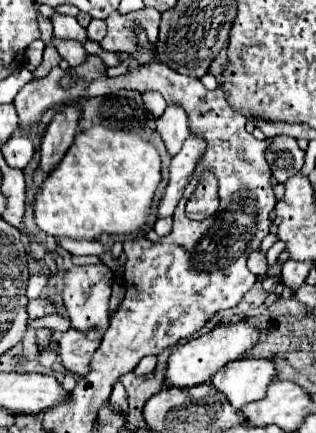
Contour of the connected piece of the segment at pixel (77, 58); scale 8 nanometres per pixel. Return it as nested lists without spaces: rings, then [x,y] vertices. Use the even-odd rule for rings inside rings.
[[[54,38],[54,44],[56,44],[60,56],[62,56],[70,66],[80,66],[80,64],[84,64],[86,58],[88,58],[88,52],[84,50],[84,46],[78,44],[78,42],[74,42],[74,40],[66,40],[66,42],[64,42],[64,40]]]

